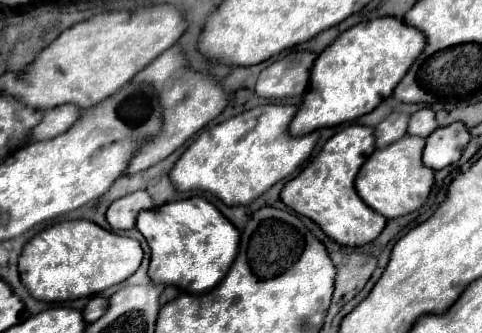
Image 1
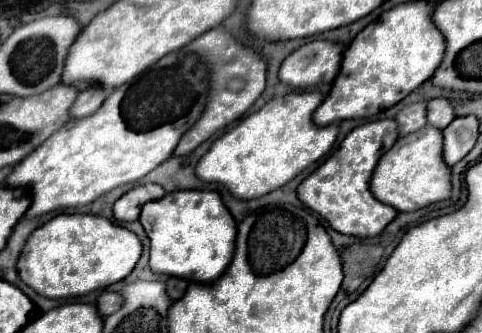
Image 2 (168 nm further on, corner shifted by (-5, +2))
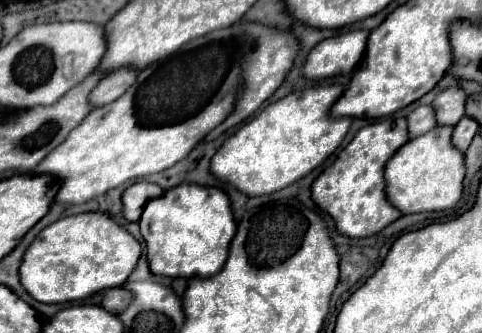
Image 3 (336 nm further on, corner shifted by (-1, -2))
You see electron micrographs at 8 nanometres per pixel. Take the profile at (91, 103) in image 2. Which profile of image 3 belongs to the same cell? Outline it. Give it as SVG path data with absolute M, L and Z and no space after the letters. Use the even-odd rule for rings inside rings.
M119 69L103 77L89 95L91 107L93 109L103 107L105 103L111 103L113 99L121 97L131 87L131 83L135 83L135 77L137 77L137 71L133 69Z

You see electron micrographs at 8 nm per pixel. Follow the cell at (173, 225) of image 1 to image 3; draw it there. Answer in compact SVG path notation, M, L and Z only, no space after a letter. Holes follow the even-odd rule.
M181 183L161 197L151 199L139 219L147 241L147 261L153 275L211 277L225 265L229 243L235 235L235 219L229 197L215 187Z

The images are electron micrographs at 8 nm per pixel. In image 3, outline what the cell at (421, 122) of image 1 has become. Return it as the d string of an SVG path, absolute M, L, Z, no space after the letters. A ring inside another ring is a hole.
M459 87L445 89L433 101L437 125L455 125L465 113L465 93Z

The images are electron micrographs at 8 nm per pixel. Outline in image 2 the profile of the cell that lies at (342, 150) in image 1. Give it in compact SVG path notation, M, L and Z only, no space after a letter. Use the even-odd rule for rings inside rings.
M377 119L367 121L359 127L355 127L341 143L341 147L325 159L297 189L299 199L323 215L329 225L345 235L355 237L375 237L379 235L397 215L397 211L391 205L385 205L375 199L375 195L369 191L371 173L381 159L383 153L387 153L393 143L397 141L397 121L395 119Z

